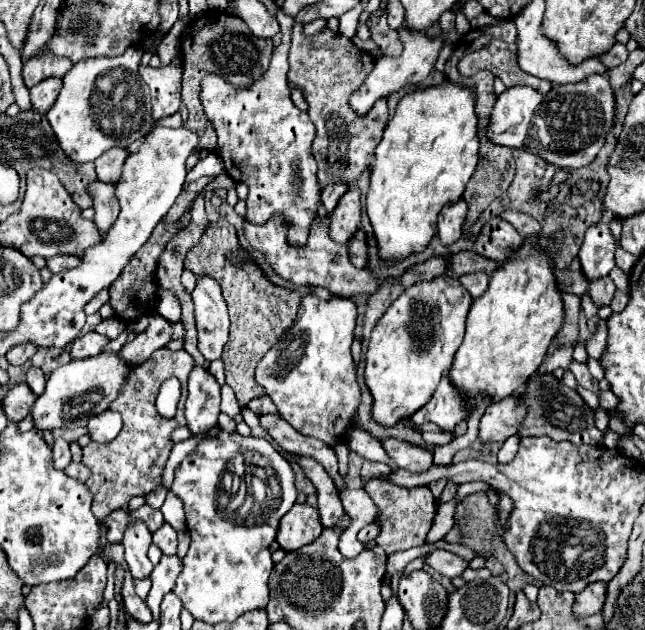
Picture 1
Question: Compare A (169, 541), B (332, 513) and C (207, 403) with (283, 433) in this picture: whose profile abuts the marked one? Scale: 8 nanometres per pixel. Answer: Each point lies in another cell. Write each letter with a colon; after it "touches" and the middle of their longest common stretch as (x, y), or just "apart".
A: apart
B: touches (315, 459)
C: apart

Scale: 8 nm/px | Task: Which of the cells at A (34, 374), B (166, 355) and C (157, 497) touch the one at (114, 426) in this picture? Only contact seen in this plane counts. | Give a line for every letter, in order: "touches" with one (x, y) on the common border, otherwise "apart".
A: apart
B: touches (118, 433)
C: apart

